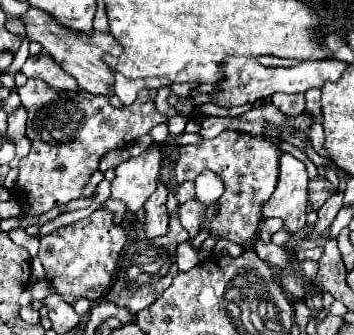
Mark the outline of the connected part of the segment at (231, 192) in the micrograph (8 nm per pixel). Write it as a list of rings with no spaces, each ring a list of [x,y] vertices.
[[[224,131],[214,139],[204,139],[196,145],[184,145],[178,149],[178,159],[174,163],[174,179],[182,183],[182,179],[196,179],[202,171],[214,171],[222,183],[224,193],[216,201],[216,213],[212,215],[212,237],[224,237],[232,243],[250,247],[256,241],[258,225],[262,221],[260,207],[270,199],[276,187],[278,175],[278,143],[280,137],[276,131],[268,131],[266,135],[248,135],[236,131]]]

